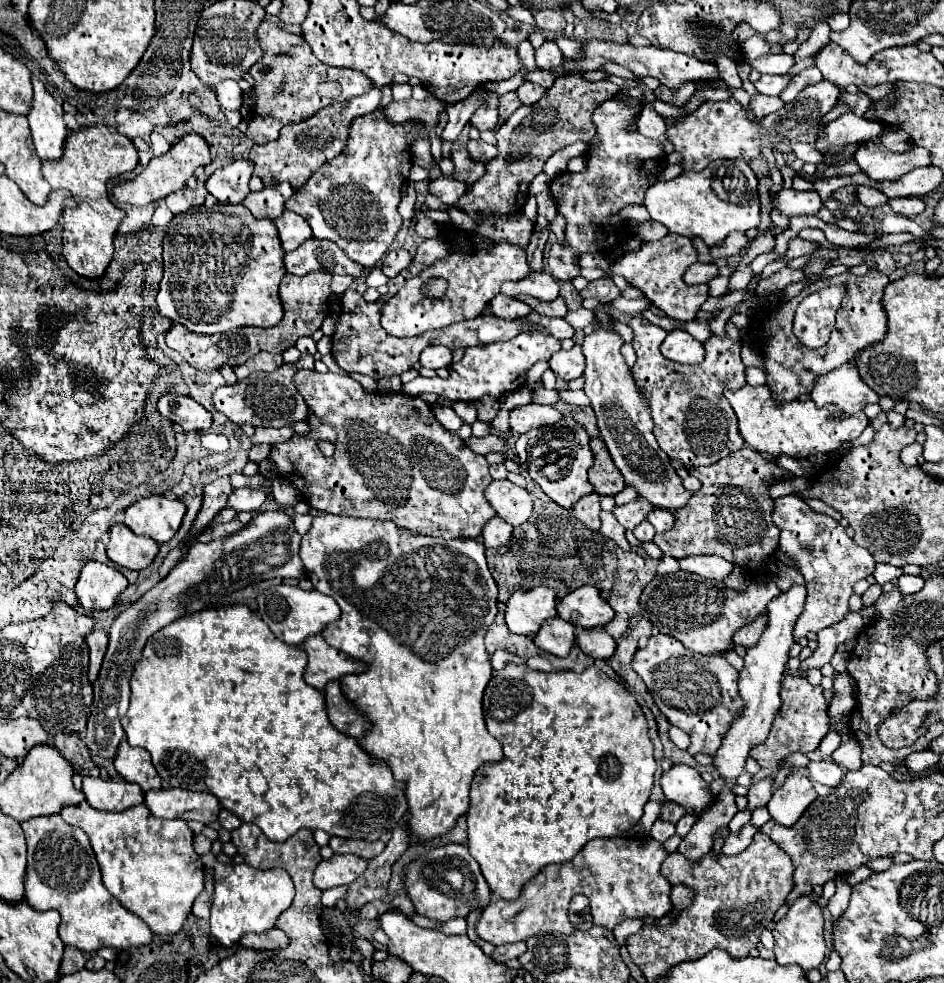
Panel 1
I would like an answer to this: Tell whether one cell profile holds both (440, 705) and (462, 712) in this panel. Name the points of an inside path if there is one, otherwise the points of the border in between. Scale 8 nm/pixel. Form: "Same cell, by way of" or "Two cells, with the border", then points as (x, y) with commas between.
Same cell, by way of (451, 710)

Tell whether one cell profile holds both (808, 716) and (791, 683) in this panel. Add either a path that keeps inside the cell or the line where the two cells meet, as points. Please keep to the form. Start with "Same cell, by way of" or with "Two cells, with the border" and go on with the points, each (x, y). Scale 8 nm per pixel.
Same cell, by way of (803, 685)

